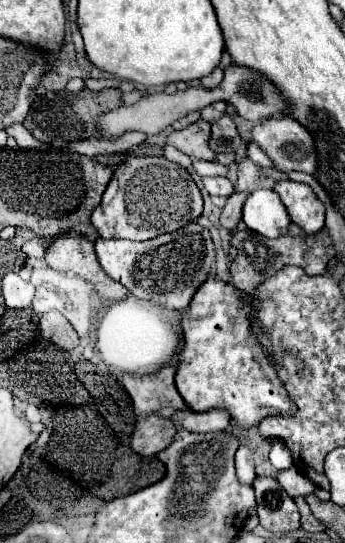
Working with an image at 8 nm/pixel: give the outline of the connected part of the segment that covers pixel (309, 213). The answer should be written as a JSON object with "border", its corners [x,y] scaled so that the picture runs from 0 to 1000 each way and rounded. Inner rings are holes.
{"border":[[[832,330],[832,333],[809,333],[791,348],[809,355],[843,400],[843,411],[867,414],[890,433],[913,433],[936,422],[942,378],[925,370],[925,363],[907,355],[896,341]]]}

